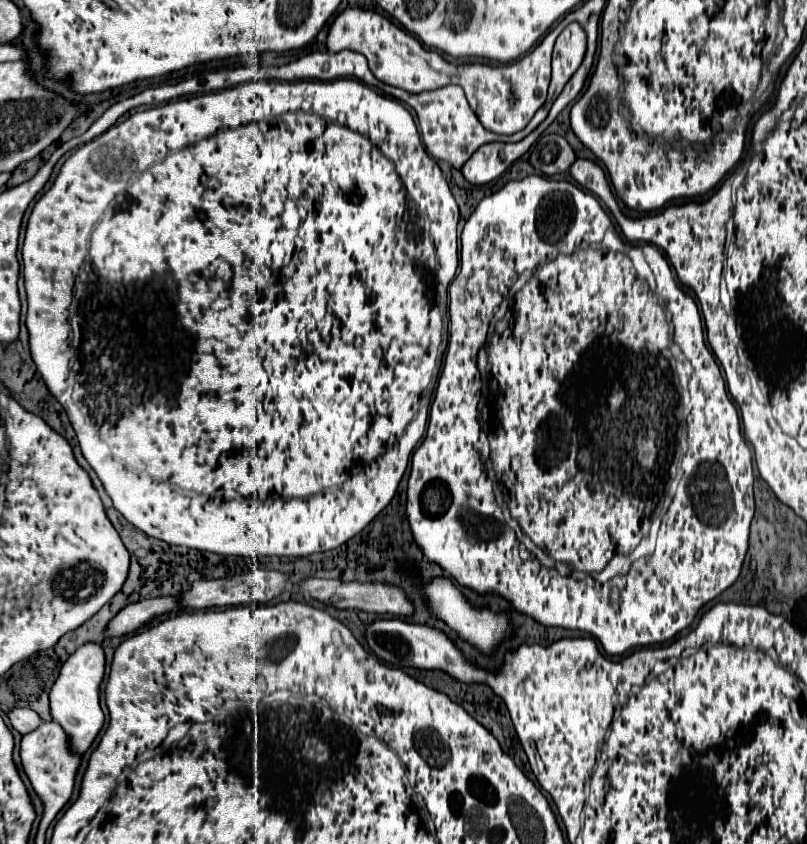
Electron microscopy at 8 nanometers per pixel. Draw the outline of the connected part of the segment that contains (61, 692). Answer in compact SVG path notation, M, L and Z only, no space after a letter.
M99 643L81 645L69 659L63 663L61 673L49 693L51 699L51 715L71 737L71 747L75 753L83 755L93 739L99 735L103 727L103 711L99 705L99 687L105 675L105 651Z

